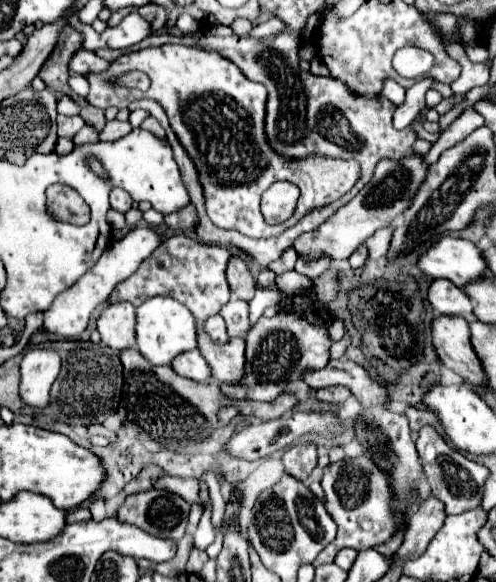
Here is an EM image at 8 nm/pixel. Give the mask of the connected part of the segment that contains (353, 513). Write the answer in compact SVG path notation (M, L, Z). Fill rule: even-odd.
M366 456L344 458L340 462L324 468L322 490L324 490L326 510L338 524L338 536L318 554L318 558L312 562L312 566L332 564L336 552L342 548L366 550L366 548L384 544L400 532L400 528L404 524L402 520L406 520L406 516L402 516L402 512L398 512L398 520L394 520L394 512L392 512L394 494L392 494L390 478L386 472L382 472L374 464L372 458L366 458Z

